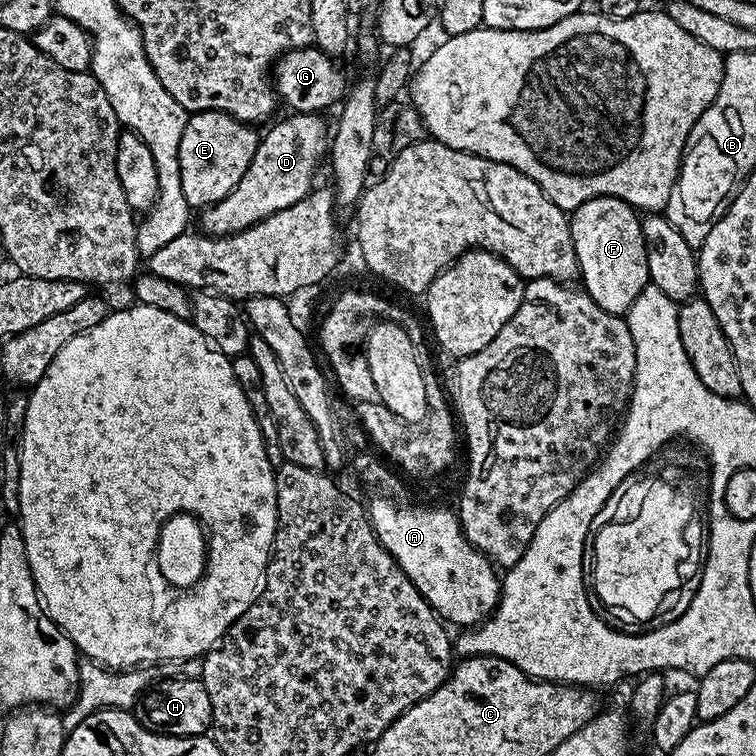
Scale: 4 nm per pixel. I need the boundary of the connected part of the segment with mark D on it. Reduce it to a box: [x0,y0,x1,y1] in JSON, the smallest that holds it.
[199,114,330,236]

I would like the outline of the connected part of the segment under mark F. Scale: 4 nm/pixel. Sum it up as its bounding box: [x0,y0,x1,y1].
[570,196,650,316]

